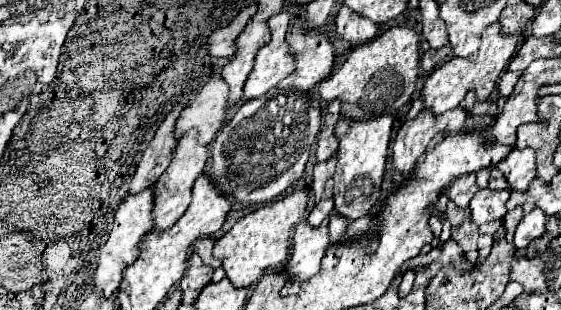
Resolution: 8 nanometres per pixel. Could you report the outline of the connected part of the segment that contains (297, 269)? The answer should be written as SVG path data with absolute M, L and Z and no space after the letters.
M324 220L318 228L312 228L306 222L296 226L292 254L284 266L288 286L284 286L280 294L296 294L296 290L300 290L300 286L320 270L320 260L330 244L326 224L328 220Z

